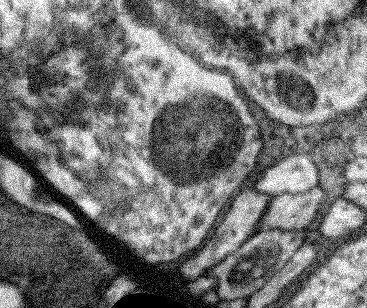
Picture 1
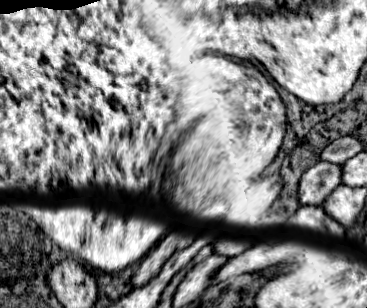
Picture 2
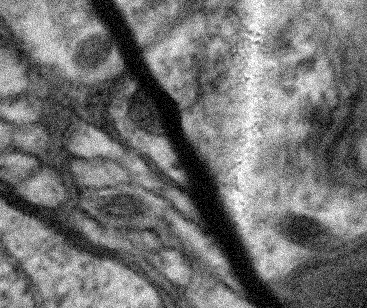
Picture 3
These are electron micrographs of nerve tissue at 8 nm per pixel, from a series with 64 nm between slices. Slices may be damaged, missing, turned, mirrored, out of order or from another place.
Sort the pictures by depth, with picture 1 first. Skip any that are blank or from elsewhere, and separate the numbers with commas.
1, 3, 2

